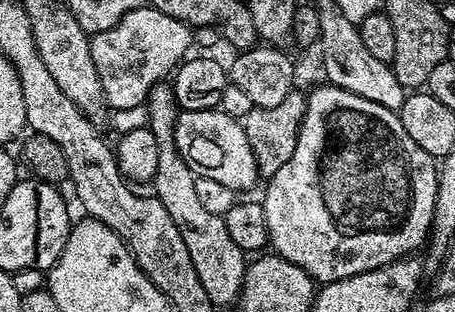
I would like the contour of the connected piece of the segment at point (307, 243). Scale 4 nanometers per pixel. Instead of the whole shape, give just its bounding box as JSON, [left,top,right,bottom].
[261,83,439,285]

